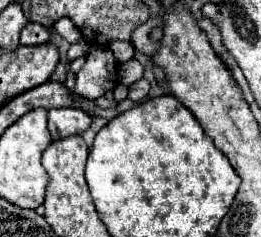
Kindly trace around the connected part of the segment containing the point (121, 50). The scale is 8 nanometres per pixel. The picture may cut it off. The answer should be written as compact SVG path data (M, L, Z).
M113 41L109 49L113 51L113 55L117 57L119 63L131 61L131 59L135 57L135 49L133 49L133 45L131 45L131 43L125 43L125 41Z

